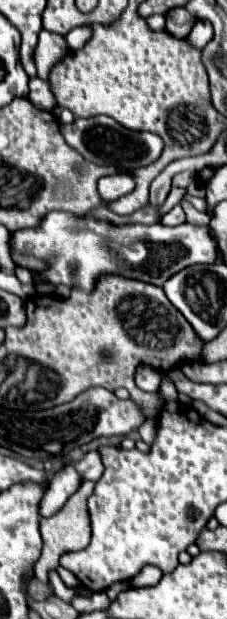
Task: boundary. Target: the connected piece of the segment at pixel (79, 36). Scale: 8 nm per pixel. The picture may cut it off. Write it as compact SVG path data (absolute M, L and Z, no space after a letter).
M76 27L76 29L72 29L72 31L66 35L66 41L68 41L70 49L76 51L76 49L80 49L90 37L92 37L92 29L90 29L90 27Z

